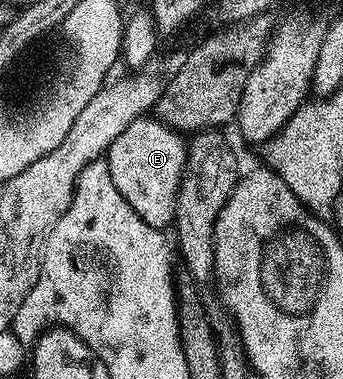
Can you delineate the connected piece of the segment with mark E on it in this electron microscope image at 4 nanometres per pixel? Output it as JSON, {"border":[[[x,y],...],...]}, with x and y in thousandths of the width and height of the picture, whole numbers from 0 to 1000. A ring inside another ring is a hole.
{"border":[[[452,309],[391,317],[315,388],[309,427],[344,509],[367,520],[379,551],[426,583],[426,594],[490,604],[513,573],[513,522],[548,422],[548,391],[528,348],[507,346]]]}

